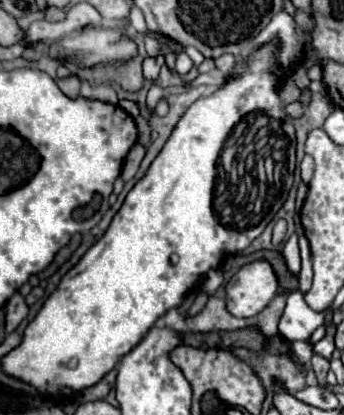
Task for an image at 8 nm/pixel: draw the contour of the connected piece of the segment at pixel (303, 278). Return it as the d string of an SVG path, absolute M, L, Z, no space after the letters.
M304 235L299 237L299 248L301 257L301 269L298 275L299 289L306 293L312 285L313 268L309 242Z

